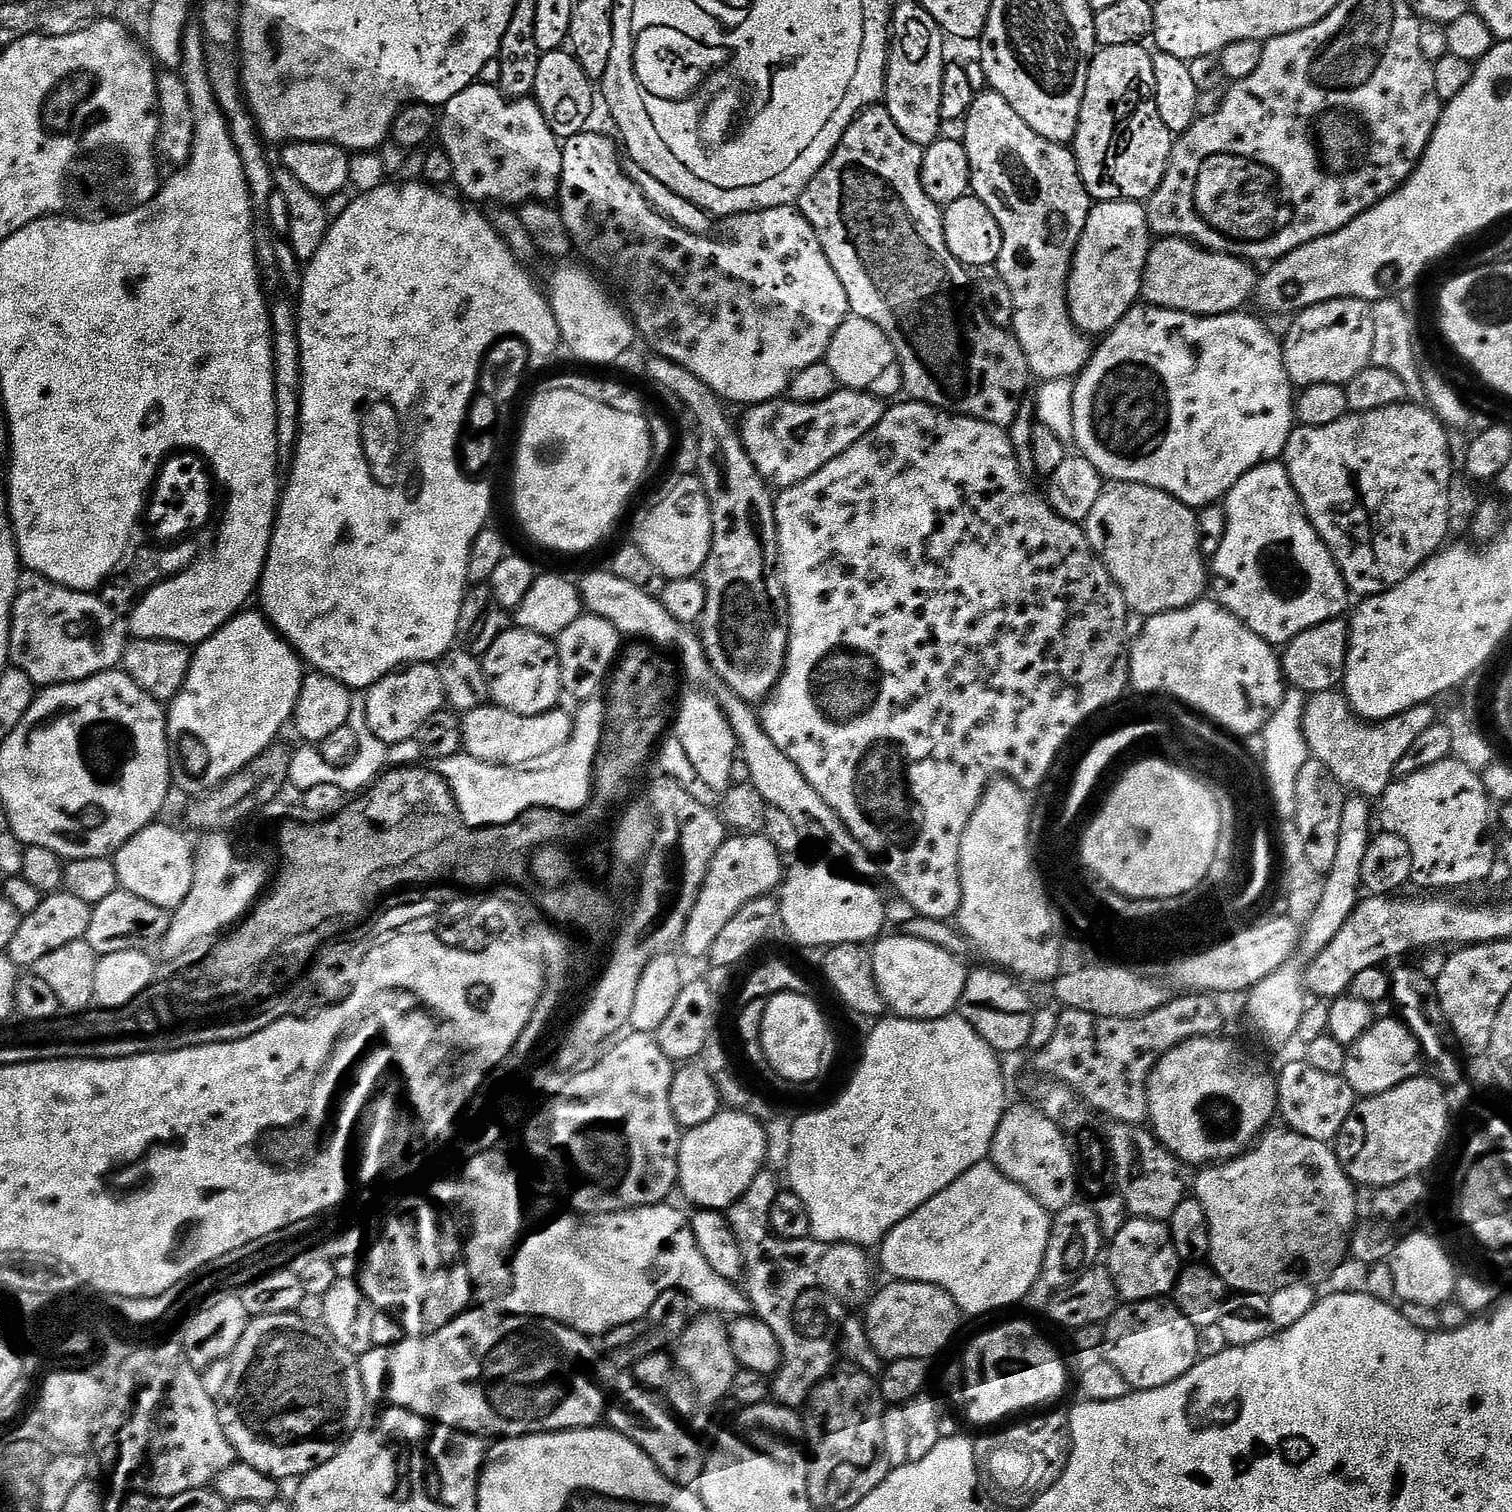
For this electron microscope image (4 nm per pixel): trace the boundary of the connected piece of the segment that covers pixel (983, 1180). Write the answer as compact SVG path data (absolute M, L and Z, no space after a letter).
M981 1162L970 1166L970 1170L966 1170L957 1180L950 1182L950 1186L946 1186L946 1190L934 1194L934 1198L930 1198L922 1207L914 1210L914 1214L910 1214L902 1222L898 1222L898 1226L894 1226L894 1230L888 1232L888 1235L884 1237L884 1243L878 1248L880 1264L892 1275L889 1277L893 1281L909 1280L910 1282L922 1282L944 1288L952 1296L952 1301L965 1317L984 1316L987 1312L996 1312L999 1308L1008 1308L1011 1304L1018 1303L1035 1284L1038 1284L1042 1262L1046 1258L1046 1246L1050 1242L1051 1229L1052 1216L1025 1188L1018 1186L1010 1178L1006 1178L1006 1174L997 1170L995 1164Z

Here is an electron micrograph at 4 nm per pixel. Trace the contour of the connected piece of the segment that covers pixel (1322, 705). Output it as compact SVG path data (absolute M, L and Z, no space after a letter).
M1343 691L1313 693L1303 714L1303 734L1309 755L1328 766L1347 791L1367 800L1378 800L1392 783L1399 759L1415 739L1437 723L1436 706L1419 704L1392 719L1366 723L1356 715Z

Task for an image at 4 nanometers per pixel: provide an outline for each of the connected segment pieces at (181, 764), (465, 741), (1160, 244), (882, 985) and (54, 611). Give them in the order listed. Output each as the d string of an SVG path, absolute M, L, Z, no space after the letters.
M241 610L210 638L195 645L189 672L180 693L166 708L168 748L172 751L172 783L180 780L180 768L236 768L242 770L258 754L277 743L284 723L293 719L306 675L295 648L277 632L263 611Z
M488 702L483 707L463 713L460 721L463 751L483 764L497 764L507 768L523 768L543 761L543 756L559 753L572 737L574 716L557 706L537 716L514 714Z
M1165 236L1149 247L1140 294L1143 303L1154 308L1169 308L1195 316L1221 316L1241 311L1244 303L1253 299L1258 272L1252 268L1255 267L1249 261L1238 256L1209 252L1188 240Z
M903 934L888 935L881 935L870 948L874 978L885 1005L895 1015L905 1016L907 1020L937 1020L953 1015L959 1009L969 969L963 968L961 961L946 950L930 946L930 942Z
M27 570L20 573L19 595L12 603L12 629L8 639L8 655L11 663L31 678L41 689L55 684L73 684L103 672L113 671L123 661L125 645L130 633L123 615L112 608L100 609L101 605L88 592L75 592L53 584L46 577Z

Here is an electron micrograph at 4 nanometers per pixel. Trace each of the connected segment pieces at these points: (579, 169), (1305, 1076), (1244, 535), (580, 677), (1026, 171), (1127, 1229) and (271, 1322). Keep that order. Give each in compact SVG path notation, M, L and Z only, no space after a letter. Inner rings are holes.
M592 131L579 132L577 136L570 137L562 144L564 153L562 154L558 207L560 217L566 222L566 230L570 234L575 251L581 252L593 264L591 265L593 269L601 268L624 291L624 296L628 299L626 308L634 321L634 327L641 337L645 336L648 339L653 353L677 363L687 375L702 378L702 382L706 382L706 386L710 386L710 390L714 390L714 394L729 405L765 404L767 400L783 397L788 387L791 386L792 379L800 371L814 366L815 363L827 357L828 347L838 326L842 326L842 322L850 315L846 290L842 290L842 282L838 279L838 274L834 274L834 266L830 266L822 250L822 242L818 242L818 234L814 234L814 226L810 226L810 222L806 222L806 218L800 215L799 207L780 206L763 208L761 212L741 212L727 217L728 236L732 240L714 240L715 238L708 236L695 236L671 224L666 218L660 217L649 206L638 186L623 172L622 156L618 151L617 141L615 139L612 141L610 137L603 136L600 132Z
M1300 1059L1283 1066L1277 1073L1277 1111L1283 1123L1296 1133L1315 1141L1331 1143L1358 1103L1353 1087L1343 1076L1324 1074Z
M1283 463L1259 464L1254 470L1242 474L1224 497L1222 507L1224 537L1216 548L1216 557L1210 560L1210 592L1217 604L1254 630L1258 638L1273 646L1283 646L1298 638L1298 634L1327 620L1339 620L1349 611L1350 593L1343 574L1308 521Z
M582 614L562 634L555 637L556 653L560 663L560 687L576 699L583 702L600 696L602 689L622 651L622 637L617 628L606 618L591 614Z
M984 90L984 93L980 92L979 95L975 97L972 101L972 105L968 108L967 115L964 116L963 119L965 122L963 146L966 150L966 158L970 158L970 174L972 175L971 195L978 197L986 206L986 210L990 210L990 214L994 214L994 218L1002 230L1002 254L998 254L994 267L999 272L1002 282L1006 284L1006 289L1010 290L1010 295L1013 299L1013 320L1010 328L1014 333L1014 339L1016 343L1020 345L1022 354L1026 358L1029 373L1031 373L1035 379L1037 376L1037 381L1072 380L1079 376L1081 370L1086 367L1088 359L1092 356L1094 351L1089 337L1076 329L1068 313L1067 286L1068 275L1072 269L1072 256L1076 253L1078 238L1082 238L1082 230L1086 226L1086 218L1090 214L1094 203L1080 177L1080 167L1076 164L1075 151L1073 151L1071 147L1063 144L1050 142L1046 138L1042 138L1042 134L1030 130L1030 126L1026 126L1026 122L1022 122L1022 118L1018 118L1018 114L1014 114L1010 102L1006 102L1005 98L1002 98L1000 94L991 90Z
M1128 1218L1106 1248L1106 1266L1112 1271L1119 1299L1124 1302L1158 1300L1175 1289L1182 1263L1171 1240L1167 1223ZM1108 1245L1109 1248L1108 1248ZM1108 1256L1108 1260L1107 1260Z
M293 1313L249 1319L230 1357L233 1364L230 1380L218 1399L222 1430L230 1446L234 1446L237 1457L277 1482L295 1481L330 1462L346 1441L360 1431L365 1423L364 1411L370 1408L362 1386L358 1357L346 1350L336 1338L320 1340L320 1336L316 1336L316 1332L308 1332L301 1321L302 1317Z

